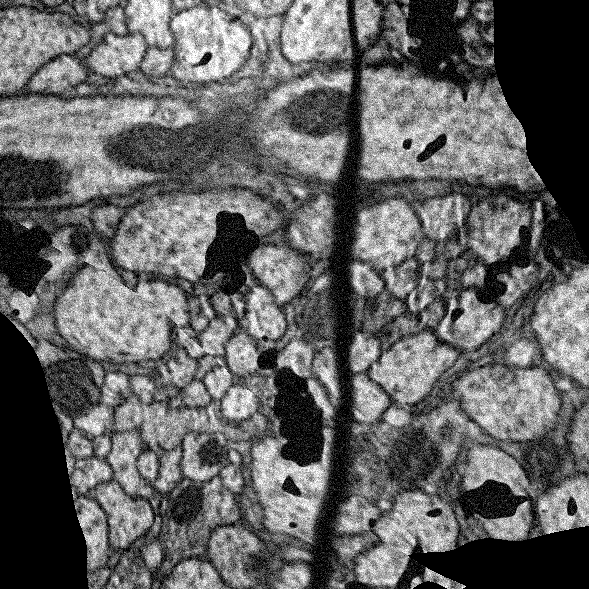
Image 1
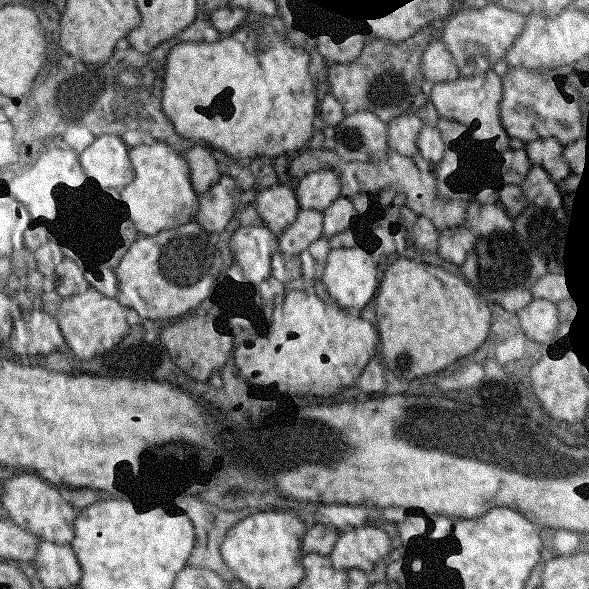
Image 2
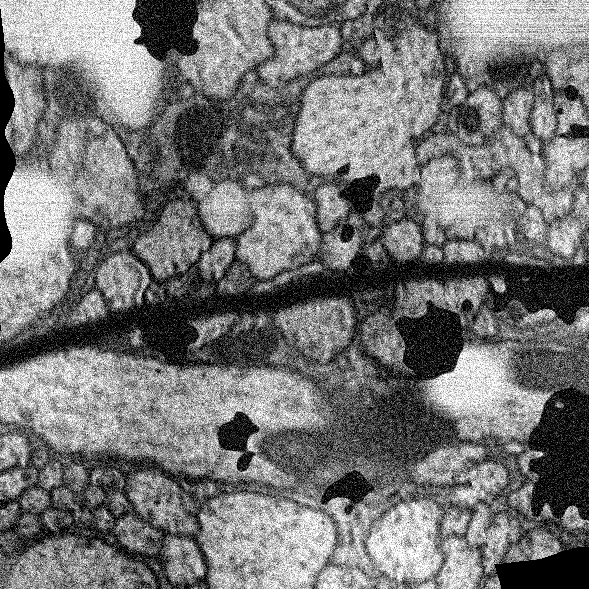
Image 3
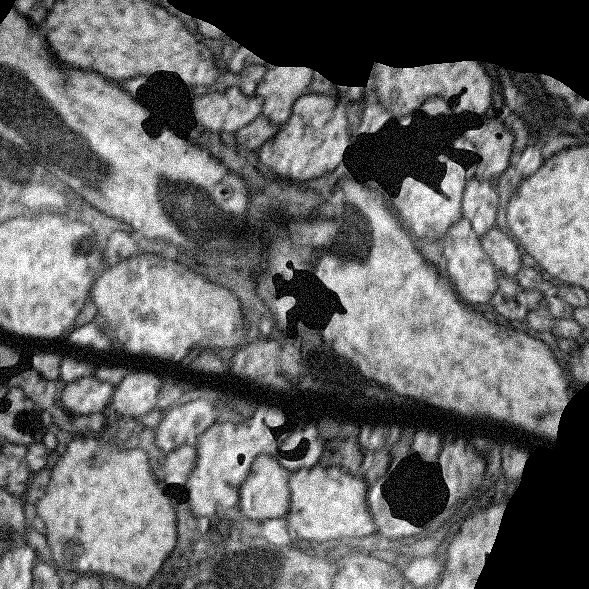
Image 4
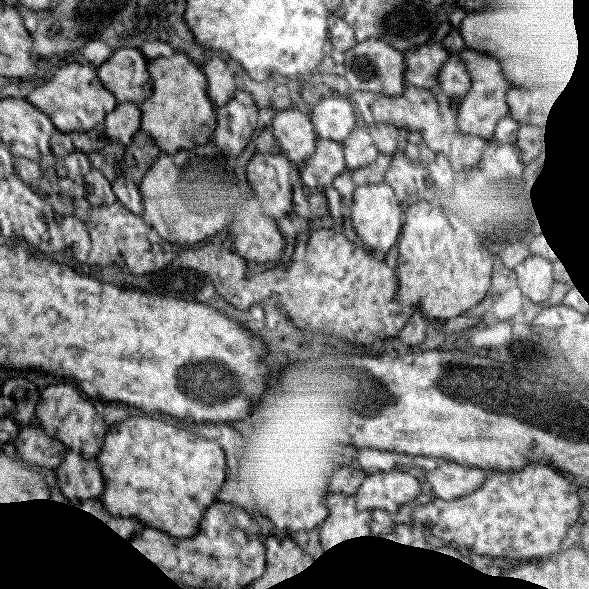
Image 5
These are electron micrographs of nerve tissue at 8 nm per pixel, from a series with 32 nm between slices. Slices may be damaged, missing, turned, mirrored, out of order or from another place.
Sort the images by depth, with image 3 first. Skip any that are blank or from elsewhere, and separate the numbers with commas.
3, 2, 5, 1, 4

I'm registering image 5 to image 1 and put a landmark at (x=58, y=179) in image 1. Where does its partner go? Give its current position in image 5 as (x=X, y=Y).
(x=449, y=381)

